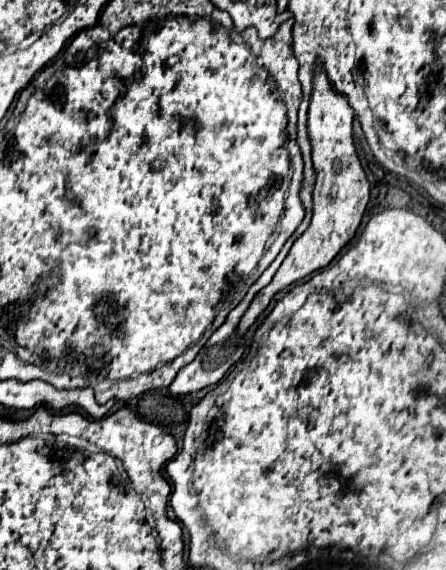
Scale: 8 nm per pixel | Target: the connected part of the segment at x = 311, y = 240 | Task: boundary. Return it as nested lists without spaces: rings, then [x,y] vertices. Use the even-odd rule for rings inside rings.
[[[318,66],[316,78],[314,78],[314,92],[312,102],[308,110],[308,134],[312,144],[312,160],[316,168],[316,184],[314,184],[314,216],[308,226],[308,230],[294,242],[292,250],[284,258],[282,266],[278,268],[272,282],[260,290],[248,308],[248,312],[242,316],[238,334],[244,334],[258,316],[268,308],[274,294],[282,292],[290,284],[306,278],[308,274],[328,266],[336,254],[352,240],[356,234],[356,228],[360,226],[360,220],[364,216],[368,198],[370,198],[370,184],[366,180],[366,174],[362,170],[362,164],[358,160],[354,140],[352,140],[352,120],[354,110],[350,108],[348,100],[342,98],[342,94],[334,92],[324,70]]]

